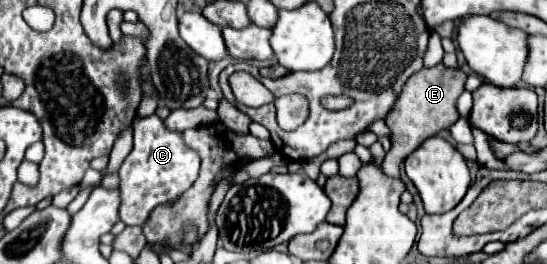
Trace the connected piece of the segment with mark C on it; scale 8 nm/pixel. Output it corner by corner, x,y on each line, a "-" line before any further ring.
156,114
140,118
134,118
134,148
126,156
124,164
120,166
120,192
122,192
122,204
120,204
120,220
128,226
144,226
150,212
170,202
172,198
178,198
182,192
186,192
192,182
196,180
200,170
200,158
196,150
190,150
186,142
182,142
182,132
172,132
164,126
164,120

